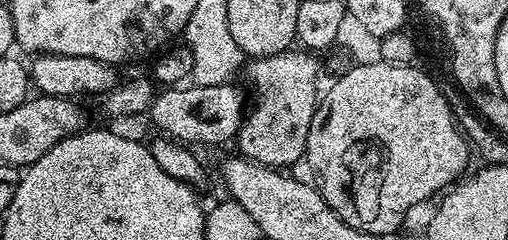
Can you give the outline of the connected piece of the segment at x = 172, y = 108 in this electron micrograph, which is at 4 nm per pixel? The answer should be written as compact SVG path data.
M232 83L222 85L172 85L161 90L150 104L152 123L161 136L185 145L224 143L240 134L246 114L246 95Z

